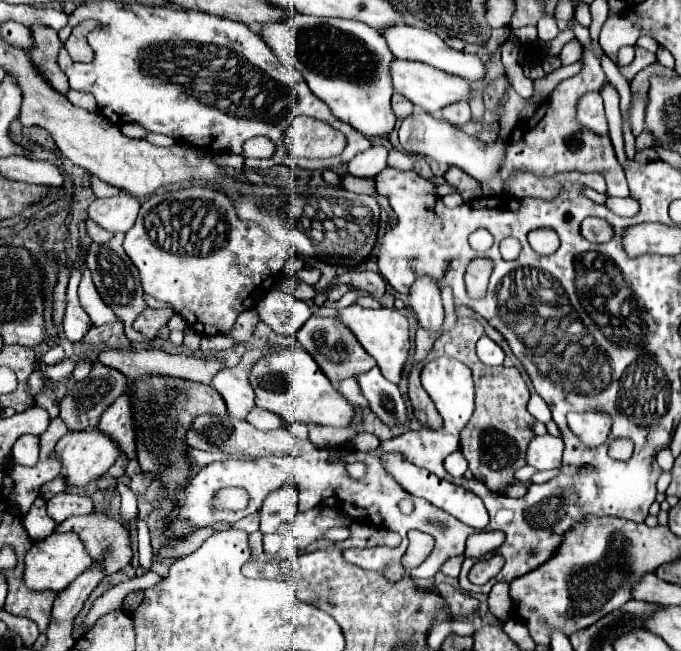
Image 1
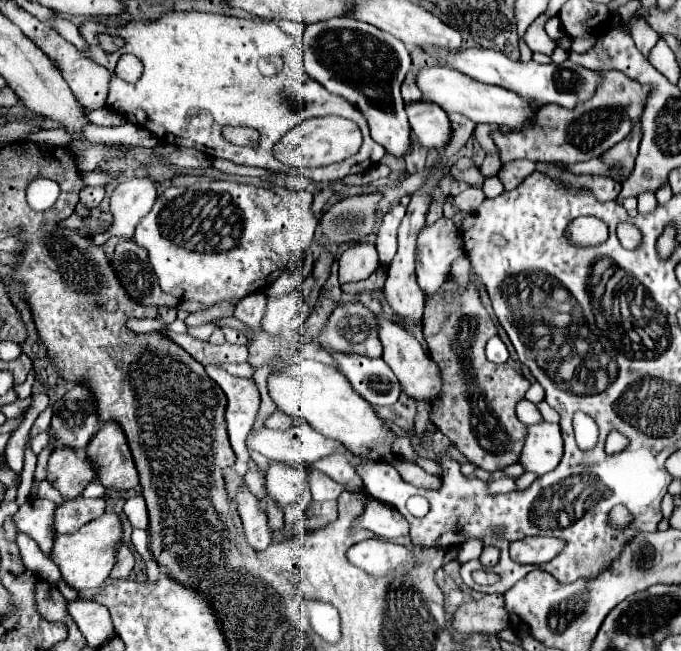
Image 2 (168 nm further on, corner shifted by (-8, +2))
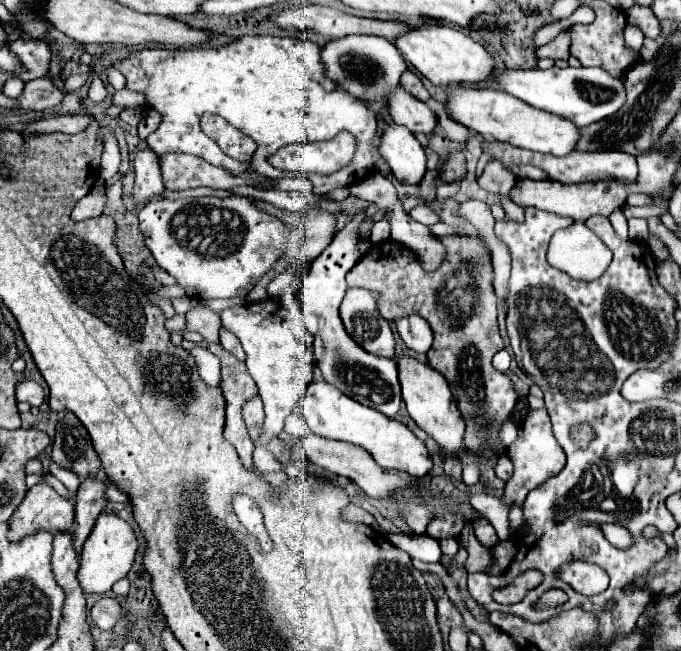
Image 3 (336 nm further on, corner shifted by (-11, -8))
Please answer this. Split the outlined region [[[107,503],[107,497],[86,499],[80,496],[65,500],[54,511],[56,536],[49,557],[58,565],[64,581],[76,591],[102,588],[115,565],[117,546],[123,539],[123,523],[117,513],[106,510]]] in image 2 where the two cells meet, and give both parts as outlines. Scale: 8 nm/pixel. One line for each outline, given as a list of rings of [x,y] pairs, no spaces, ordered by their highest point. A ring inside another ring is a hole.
[[[85,498],[65,500],[61,506],[54,511],[54,531],[56,534],[75,533],[86,523],[100,517],[106,510],[108,503],[105,498]]]
[[[105,510],[100,517],[86,523],[75,533],[56,534],[50,559],[58,565],[62,578],[76,591],[100,589],[109,581],[109,574],[116,562],[117,546],[123,539],[123,523],[120,516]]]

